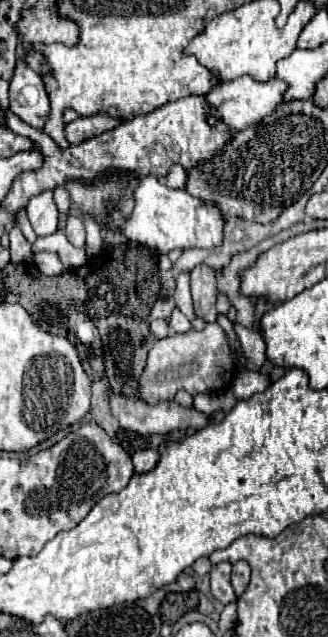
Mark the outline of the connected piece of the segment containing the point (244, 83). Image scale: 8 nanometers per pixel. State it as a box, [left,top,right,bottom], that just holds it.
[207,75,287,129]

